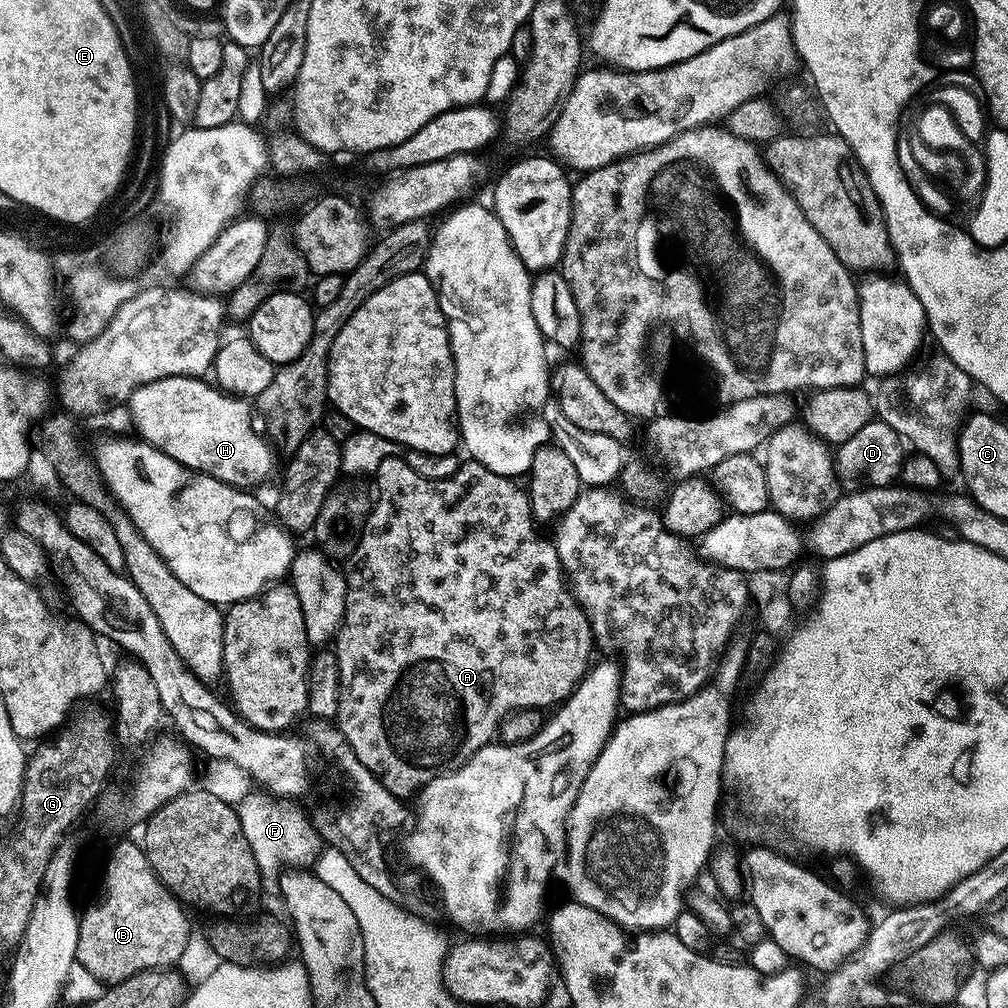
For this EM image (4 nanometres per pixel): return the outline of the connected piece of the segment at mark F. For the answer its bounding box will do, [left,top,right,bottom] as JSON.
[236,790,326,899]

